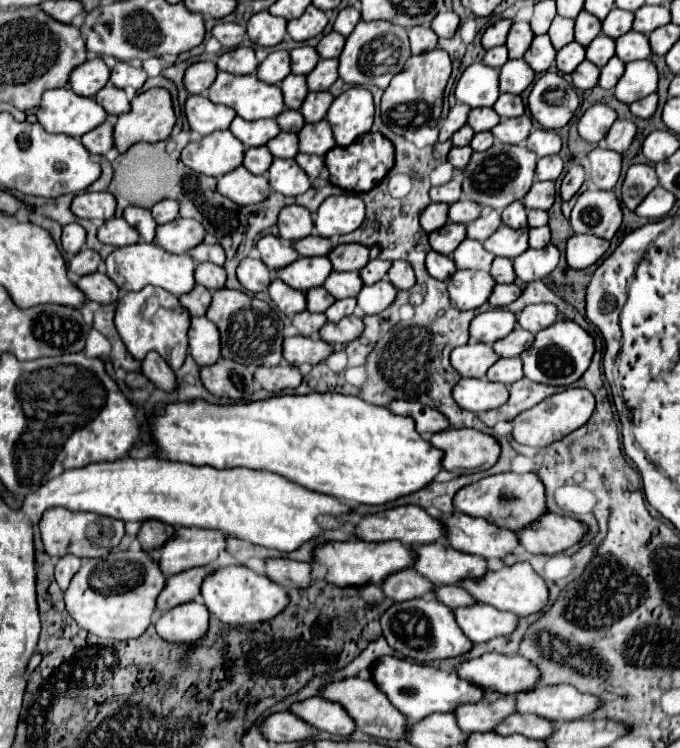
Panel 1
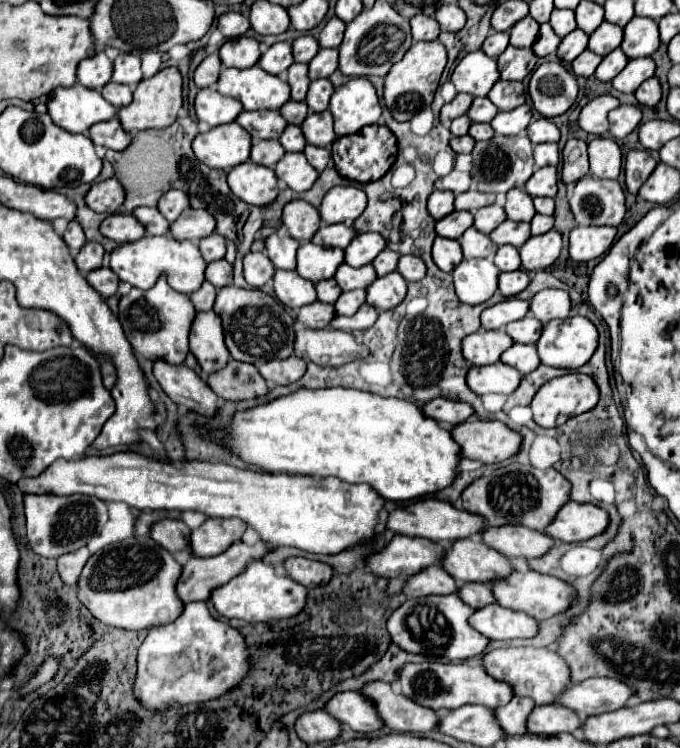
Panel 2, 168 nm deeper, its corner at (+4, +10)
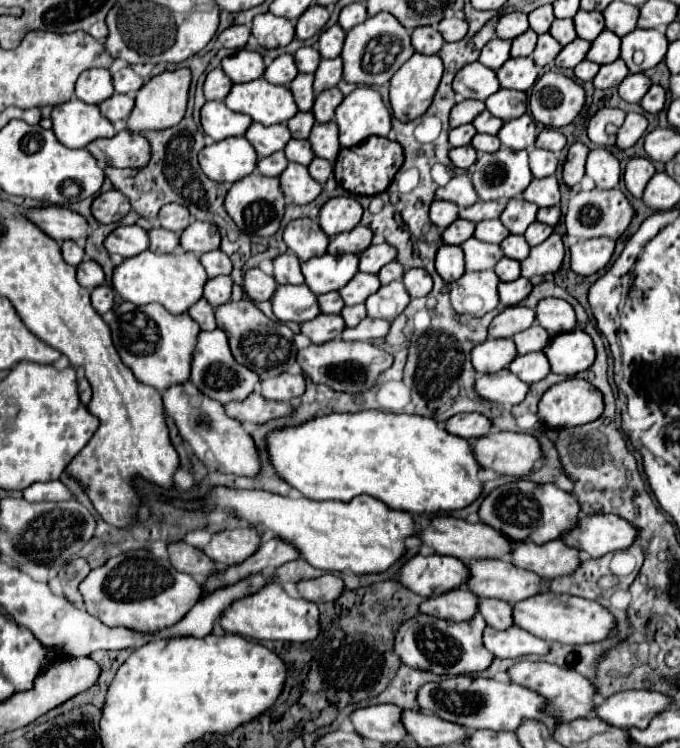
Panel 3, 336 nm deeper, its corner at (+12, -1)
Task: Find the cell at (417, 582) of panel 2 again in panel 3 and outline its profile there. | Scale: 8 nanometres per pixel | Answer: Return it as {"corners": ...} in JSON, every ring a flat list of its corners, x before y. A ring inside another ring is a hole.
{"corners":[[458,587,456,591,446,591,444,595,428,597,420,605,420,611,440,617,440,619,466,621,476,613,476,605,478,605,476,599,478,597,470,593,466,587]]}

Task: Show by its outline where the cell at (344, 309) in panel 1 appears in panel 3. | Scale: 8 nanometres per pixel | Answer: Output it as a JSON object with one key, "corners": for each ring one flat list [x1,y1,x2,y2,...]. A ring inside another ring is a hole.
{"corners":[[352,305,352,307,344,307,340,311,340,317,344,319,346,327,356,327,364,317,366,317,366,307,364,305]]}

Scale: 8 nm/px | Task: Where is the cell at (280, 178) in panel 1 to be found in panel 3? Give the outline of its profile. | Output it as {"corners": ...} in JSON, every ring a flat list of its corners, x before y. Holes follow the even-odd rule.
{"corners":[[288,163,278,181,286,199,290,199,296,205,306,205,314,201,322,191,322,185,308,175,308,169,296,163]]}

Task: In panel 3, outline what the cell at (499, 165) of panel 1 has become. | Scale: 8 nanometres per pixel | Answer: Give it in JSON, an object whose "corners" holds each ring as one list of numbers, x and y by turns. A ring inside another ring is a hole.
{"corners":[[502,147,494,153,478,153,478,159,474,167,470,169,470,179,480,201,512,199,520,195,532,181,532,173,528,169,528,151,512,151,512,149]]}

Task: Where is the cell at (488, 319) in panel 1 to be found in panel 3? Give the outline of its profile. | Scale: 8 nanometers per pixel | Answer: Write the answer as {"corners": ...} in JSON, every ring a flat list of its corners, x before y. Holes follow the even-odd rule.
{"corners":[[522,305,506,307,502,313,498,313,492,319,492,323,488,327,488,337,510,339,518,331,528,329,532,323,534,323,534,309,528,309]]}

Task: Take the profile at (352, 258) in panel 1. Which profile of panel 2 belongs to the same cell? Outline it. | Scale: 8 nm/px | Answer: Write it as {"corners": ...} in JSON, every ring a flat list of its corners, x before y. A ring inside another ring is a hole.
{"corners":[[376,232,358,234,356,240,352,240,352,244,346,248,346,262,356,268,372,264,372,260,384,248,386,248,386,240,382,238,382,234,376,234]]}

